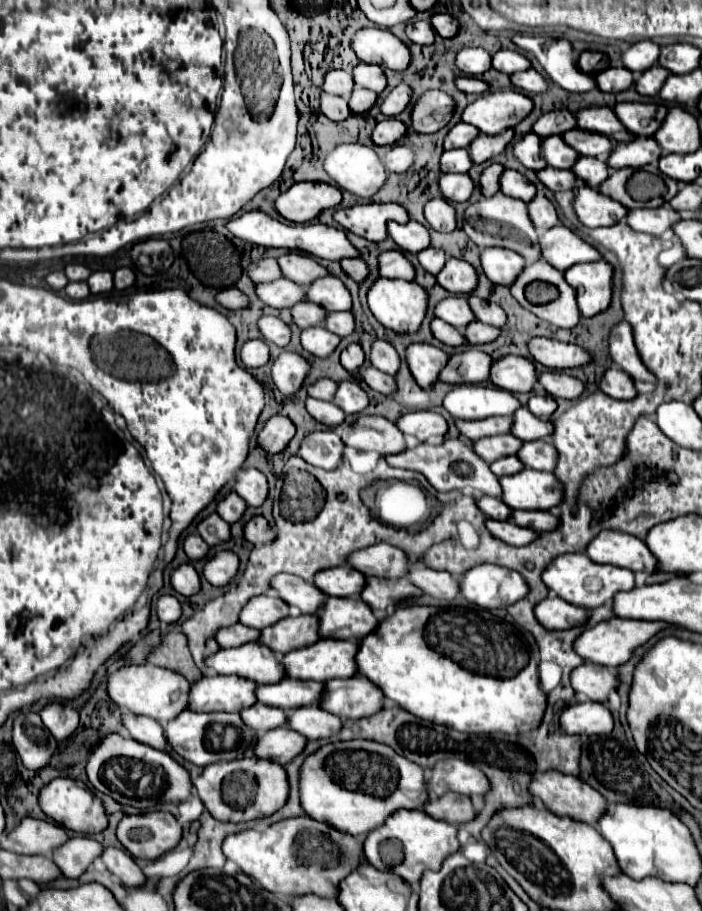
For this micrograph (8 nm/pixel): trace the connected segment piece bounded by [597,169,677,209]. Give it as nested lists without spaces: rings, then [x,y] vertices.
[[[619,169],[619,171],[615,171],[613,175],[607,177],[607,181],[603,181],[603,183],[597,187],[597,191],[603,193],[603,195],[607,195],[607,197],[611,197],[611,199],[615,199],[615,201],[619,201],[619,203],[625,205],[627,209],[635,209],[635,207],[659,207],[659,205],[663,205],[667,199],[671,199],[671,197],[677,193],[677,183],[673,185],[673,181],[671,181],[669,193],[667,193],[665,197],[651,199],[651,201],[647,201],[647,203],[637,203],[637,201],[633,201],[633,199],[627,195],[627,191],[625,191],[625,181],[629,179],[631,173],[633,173],[633,169]]]

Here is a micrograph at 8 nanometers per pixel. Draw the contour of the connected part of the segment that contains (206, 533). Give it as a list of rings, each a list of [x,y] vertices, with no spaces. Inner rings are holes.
[[[211,513],[197,525],[197,533],[203,537],[207,545],[215,547],[229,539],[229,523],[223,521],[217,513]]]

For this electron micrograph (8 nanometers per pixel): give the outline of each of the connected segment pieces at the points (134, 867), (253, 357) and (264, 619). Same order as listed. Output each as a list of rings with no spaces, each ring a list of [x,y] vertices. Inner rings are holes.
[[[105,847],[103,855],[101,855],[103,863],[107,865],[107,869],[121,879],[121,883],[125,887],[137,887],[145,883],[145,875],[141,873],[139,865],[121,849],[115,847]]]
[[[253,339],[253,341],[247,341],[241,349],[241,361],[247,369],[253,369],[253,367],[261,367],[269,361],[269,347],[265,341],[261,339]]]
[[[271,595],[251,597],[239,611],[239,621],[253,629],[263,629],[283,617],[287,617],[287,603]]]

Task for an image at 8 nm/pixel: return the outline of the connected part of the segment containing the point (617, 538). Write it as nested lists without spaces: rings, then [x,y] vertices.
[[[603,529],[595,539],[591,539],[585,553],[597,563],[609,563],[643,573],[655,571],[655,557],[647,549],[645,541],[623,531]]]

